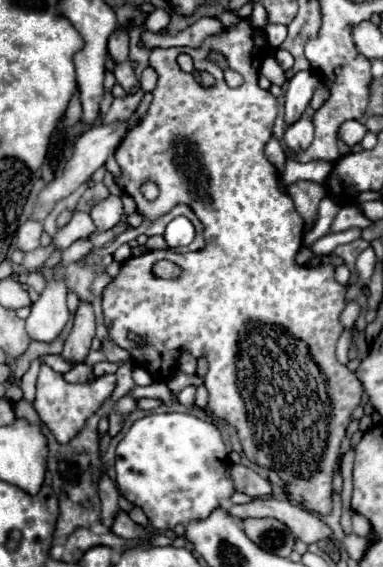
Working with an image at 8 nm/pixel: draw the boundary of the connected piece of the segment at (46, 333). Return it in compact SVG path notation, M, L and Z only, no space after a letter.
M53 276L45 286L39 300L31 306L27 318L27 334L37 342L53 342L69 320L69 310L65 304L67 288L63 276Z

